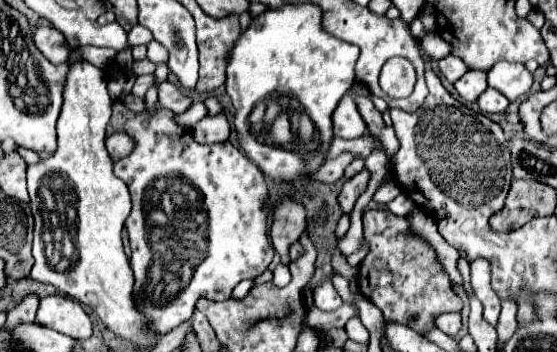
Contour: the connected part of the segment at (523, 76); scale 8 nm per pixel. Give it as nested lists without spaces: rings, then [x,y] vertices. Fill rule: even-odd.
[[[500,61],[494,63],[488,71],[488,87],[498,89],[504,97],[510,101],[516,101],[518,97],[526,95],[534,83],[534,75],[518,63]]]

